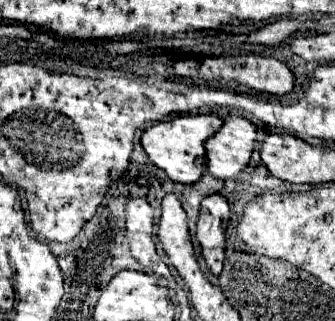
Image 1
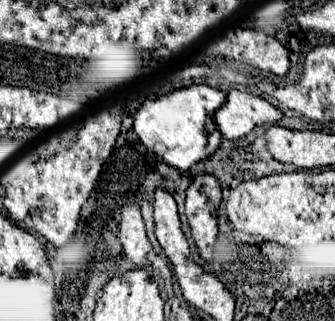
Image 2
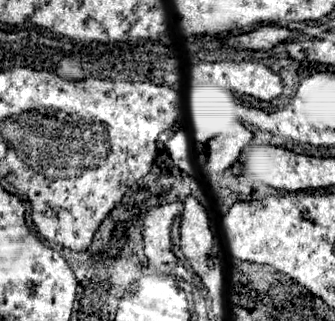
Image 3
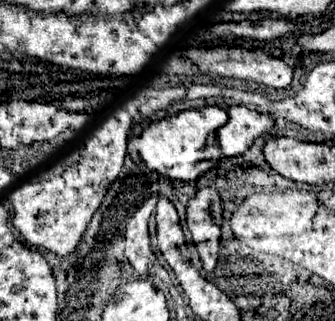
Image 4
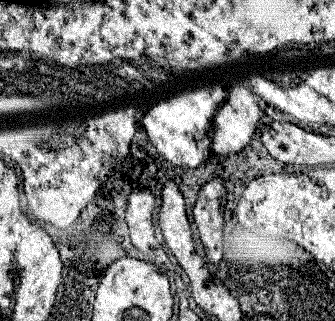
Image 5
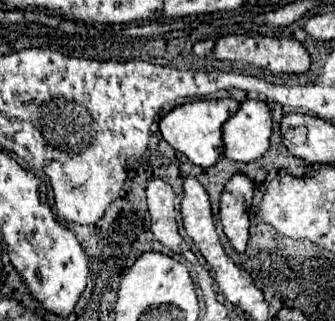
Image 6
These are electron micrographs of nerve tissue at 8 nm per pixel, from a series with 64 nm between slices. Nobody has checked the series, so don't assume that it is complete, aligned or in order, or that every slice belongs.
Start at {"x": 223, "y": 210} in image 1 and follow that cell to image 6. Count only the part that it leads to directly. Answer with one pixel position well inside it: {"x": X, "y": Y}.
{"x": 235, "y": 203}

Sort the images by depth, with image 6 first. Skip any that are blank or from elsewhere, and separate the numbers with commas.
6, 1, 5, 3, 4, 2

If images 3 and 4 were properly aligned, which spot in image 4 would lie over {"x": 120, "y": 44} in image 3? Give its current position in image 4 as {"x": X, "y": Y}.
{"x": 117, "y": 75}

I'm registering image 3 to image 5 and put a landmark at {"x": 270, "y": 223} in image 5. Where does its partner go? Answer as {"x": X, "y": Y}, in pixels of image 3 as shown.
{"x": 252, "y": 248}

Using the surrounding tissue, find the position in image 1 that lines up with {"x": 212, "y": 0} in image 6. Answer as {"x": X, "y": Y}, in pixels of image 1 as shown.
{"x": 194, "y": 15}

